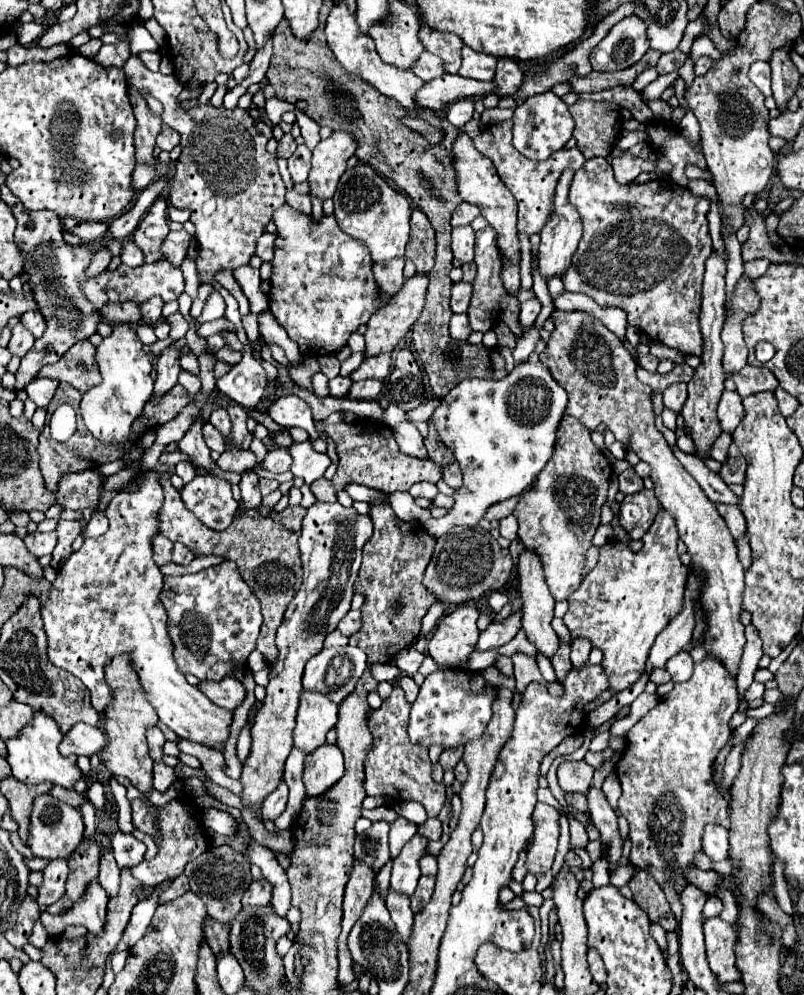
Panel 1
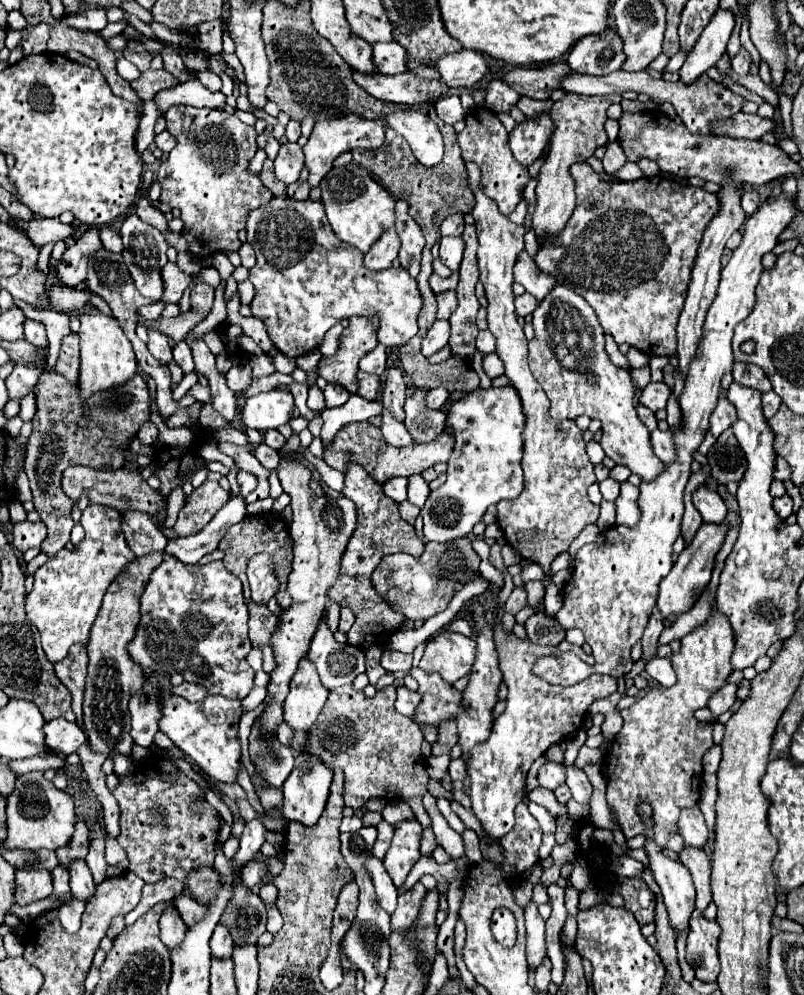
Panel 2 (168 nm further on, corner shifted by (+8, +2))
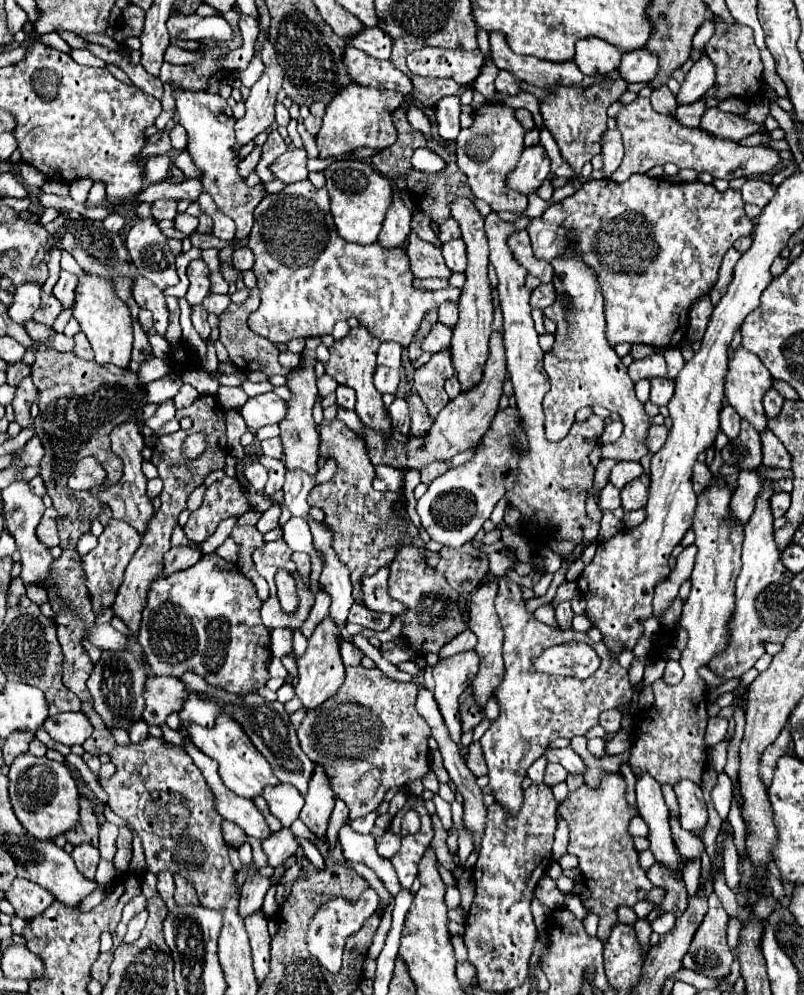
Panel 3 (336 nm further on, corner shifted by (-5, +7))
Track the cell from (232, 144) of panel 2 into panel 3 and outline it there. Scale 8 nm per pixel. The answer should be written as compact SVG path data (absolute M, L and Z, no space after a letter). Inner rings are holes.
M175 89L173 97L179 113L179 125L185 127L189 137L187 151L193 163L203 171L203 177L201 177L203 191L209 193L215 199L217 207L235 221L237 239L245 239L253 227L253 209L259 205L265 193L263 193L263 185L247 187L245 181L239 179L237 175L239 161L235 159L235 155L239 151L239 145L235 143L235 131L233 131L235 119L233 119L231 107L223 97L209 91Z

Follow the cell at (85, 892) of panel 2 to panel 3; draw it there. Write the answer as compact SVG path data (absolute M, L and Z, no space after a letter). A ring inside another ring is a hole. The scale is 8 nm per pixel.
M81 843L73 849L71 857L73 857L79 873L83 873L87 879L95 879L95 869L97 869L97 863L99 863L97 847L93 847L89 843Z

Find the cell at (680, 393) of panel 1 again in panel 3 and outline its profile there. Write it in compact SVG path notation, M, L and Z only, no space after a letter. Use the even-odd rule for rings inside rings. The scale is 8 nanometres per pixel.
M649 379L649 385L651 385L651 401L655 405L667 405L671 395L673 395L673 381L669 379Z

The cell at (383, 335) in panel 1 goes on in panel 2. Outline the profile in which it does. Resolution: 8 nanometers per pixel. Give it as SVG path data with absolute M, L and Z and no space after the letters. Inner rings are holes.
M352 316L350 326L344 328L340 338L340 350L334 356L324 356L320 360L320 376L326 382L338 382L346 386L352 394L358 390L356 372L360 358L378 346L378 316Z

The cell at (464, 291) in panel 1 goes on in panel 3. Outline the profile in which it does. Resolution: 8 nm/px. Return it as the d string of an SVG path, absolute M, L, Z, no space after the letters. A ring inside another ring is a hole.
M443 303L439 309L439 323L447 325L447 327L455 327L457 319L459 319L459 311L455 303Z

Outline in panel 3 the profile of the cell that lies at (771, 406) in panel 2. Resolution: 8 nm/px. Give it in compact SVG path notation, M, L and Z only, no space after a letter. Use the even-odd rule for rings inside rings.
M769 389L765 395L763 395L763 409L765 409L765 415L767 417L775 417L779 415L779 407L783 405L783 397L775 391L775 389Z

